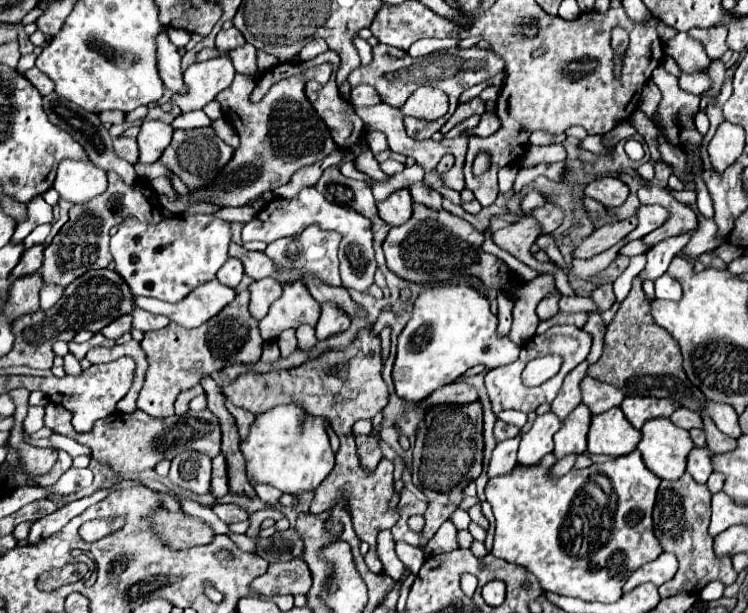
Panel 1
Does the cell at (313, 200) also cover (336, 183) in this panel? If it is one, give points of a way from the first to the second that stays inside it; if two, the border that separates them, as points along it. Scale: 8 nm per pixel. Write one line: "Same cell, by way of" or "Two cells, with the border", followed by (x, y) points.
Two cells, with the border (315, 186), (315, 189), (327, 201), (357, 211), (357, 213), (371, 221), (376, 253)

